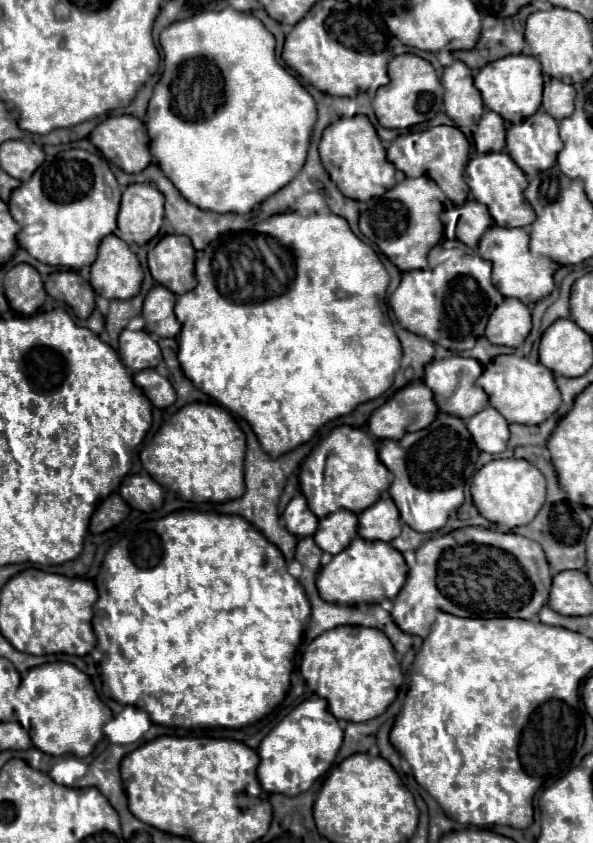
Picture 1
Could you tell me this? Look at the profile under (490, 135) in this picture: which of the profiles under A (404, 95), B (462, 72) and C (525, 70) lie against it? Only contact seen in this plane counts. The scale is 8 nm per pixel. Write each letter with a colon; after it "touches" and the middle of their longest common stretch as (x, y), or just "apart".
A: apart
B: touches (479, 119)
C: touches (499, 114)

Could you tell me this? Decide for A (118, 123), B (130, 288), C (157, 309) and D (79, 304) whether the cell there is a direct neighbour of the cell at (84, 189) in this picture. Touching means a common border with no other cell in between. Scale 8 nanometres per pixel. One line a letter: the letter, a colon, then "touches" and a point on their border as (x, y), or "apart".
A: touches (105, 158)
B: touches (98, 247)
C: apart
D: touches (67, 268)

